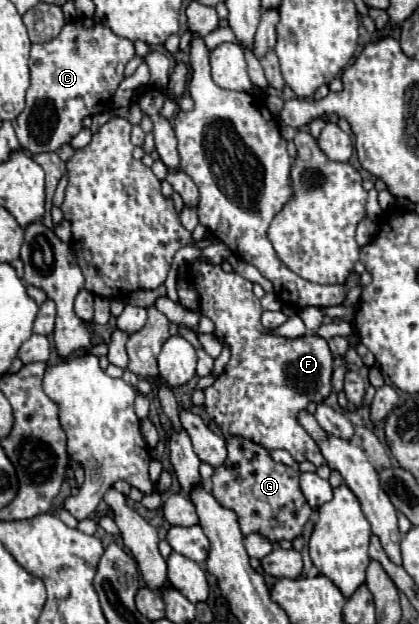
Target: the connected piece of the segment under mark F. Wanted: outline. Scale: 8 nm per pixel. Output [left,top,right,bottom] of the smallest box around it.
[188,263,332,465]

